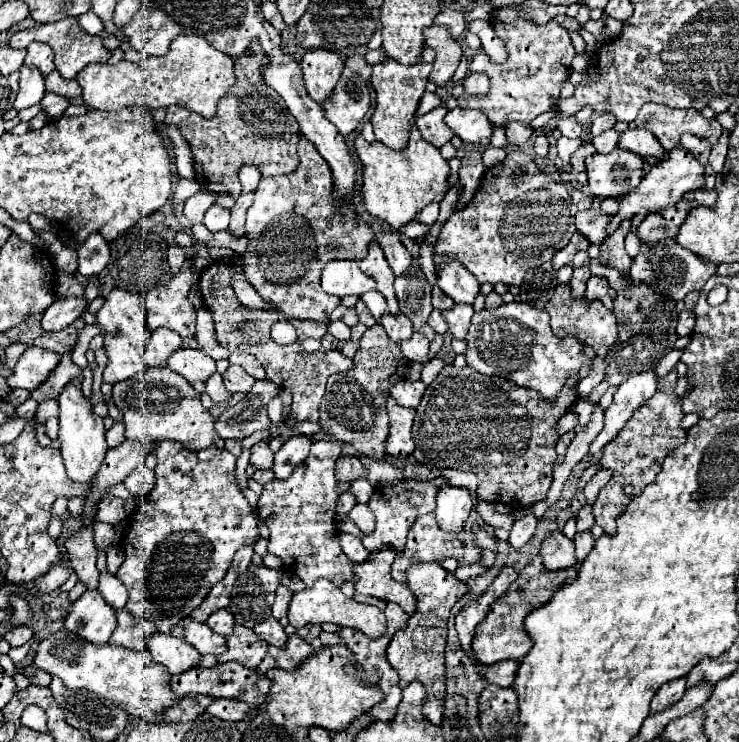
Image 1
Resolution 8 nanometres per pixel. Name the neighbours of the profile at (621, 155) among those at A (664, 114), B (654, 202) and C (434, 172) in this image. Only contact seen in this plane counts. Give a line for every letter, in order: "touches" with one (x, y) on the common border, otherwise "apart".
A: apart
B: touches (632, 188)
C: apart

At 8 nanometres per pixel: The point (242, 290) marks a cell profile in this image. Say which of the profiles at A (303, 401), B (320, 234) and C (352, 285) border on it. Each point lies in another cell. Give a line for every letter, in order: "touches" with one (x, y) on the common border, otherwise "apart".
A: touches (236, 296)
B: touches (255, 289)
C: apart

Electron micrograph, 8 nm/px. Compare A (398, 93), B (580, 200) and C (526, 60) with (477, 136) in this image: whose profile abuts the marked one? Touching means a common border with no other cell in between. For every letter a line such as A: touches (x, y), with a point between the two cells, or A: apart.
A: apart
B: apart
C: touches (478, 110)

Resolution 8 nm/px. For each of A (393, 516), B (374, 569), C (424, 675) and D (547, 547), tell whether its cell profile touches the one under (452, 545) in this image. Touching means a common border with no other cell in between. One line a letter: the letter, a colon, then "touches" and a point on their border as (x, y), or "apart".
A: touches (411, 527)
B: touches (391, 573)
C: touches (419, 562)
D: apart

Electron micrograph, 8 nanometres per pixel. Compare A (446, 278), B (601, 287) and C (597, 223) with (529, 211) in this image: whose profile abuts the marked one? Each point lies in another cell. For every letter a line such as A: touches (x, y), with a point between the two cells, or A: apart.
A: touches (463, 266)
B: apart
C: touches (574, 221)

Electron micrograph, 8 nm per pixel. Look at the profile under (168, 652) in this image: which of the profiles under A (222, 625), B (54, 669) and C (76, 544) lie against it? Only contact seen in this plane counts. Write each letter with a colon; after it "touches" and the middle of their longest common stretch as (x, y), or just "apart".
A: apart
B: touches (156, 662)
C: apart

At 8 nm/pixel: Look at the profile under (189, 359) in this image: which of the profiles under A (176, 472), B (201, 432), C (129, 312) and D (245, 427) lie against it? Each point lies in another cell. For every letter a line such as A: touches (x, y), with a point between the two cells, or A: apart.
A: apart
B: touches (184, 378)
C: apart
D: apart

